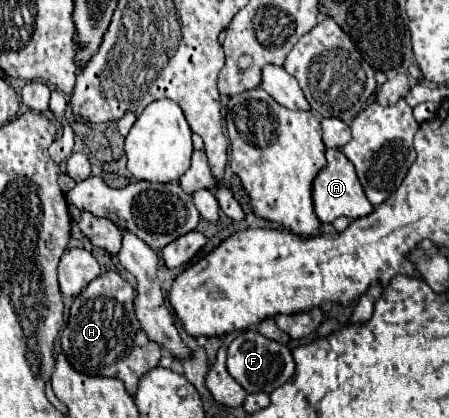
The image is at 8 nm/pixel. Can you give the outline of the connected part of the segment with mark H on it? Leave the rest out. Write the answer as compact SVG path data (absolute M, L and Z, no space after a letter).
M116 271L96 277L72 303L70 319L62 333L62 353L70 365L86 375L116 377L134 397L138 381L160 361L162 349L150 341L134 315L134 289Z

